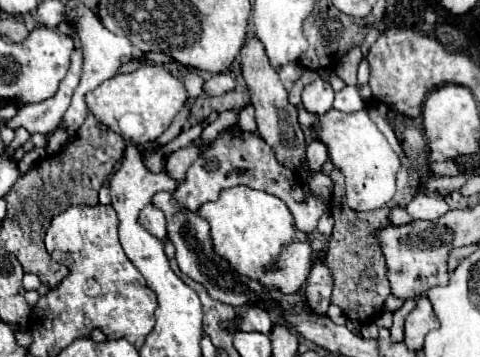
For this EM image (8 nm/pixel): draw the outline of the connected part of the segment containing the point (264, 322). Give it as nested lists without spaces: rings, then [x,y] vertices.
[[[251,306],[251,308],[243,310],[241,318],[243,318],[243,322],[239,324],[241,330],[245,330],[245,332],[263,332],[263,334],[271,334],[273,324],[271,324],[269,314],[267,314],[263,308]]]

